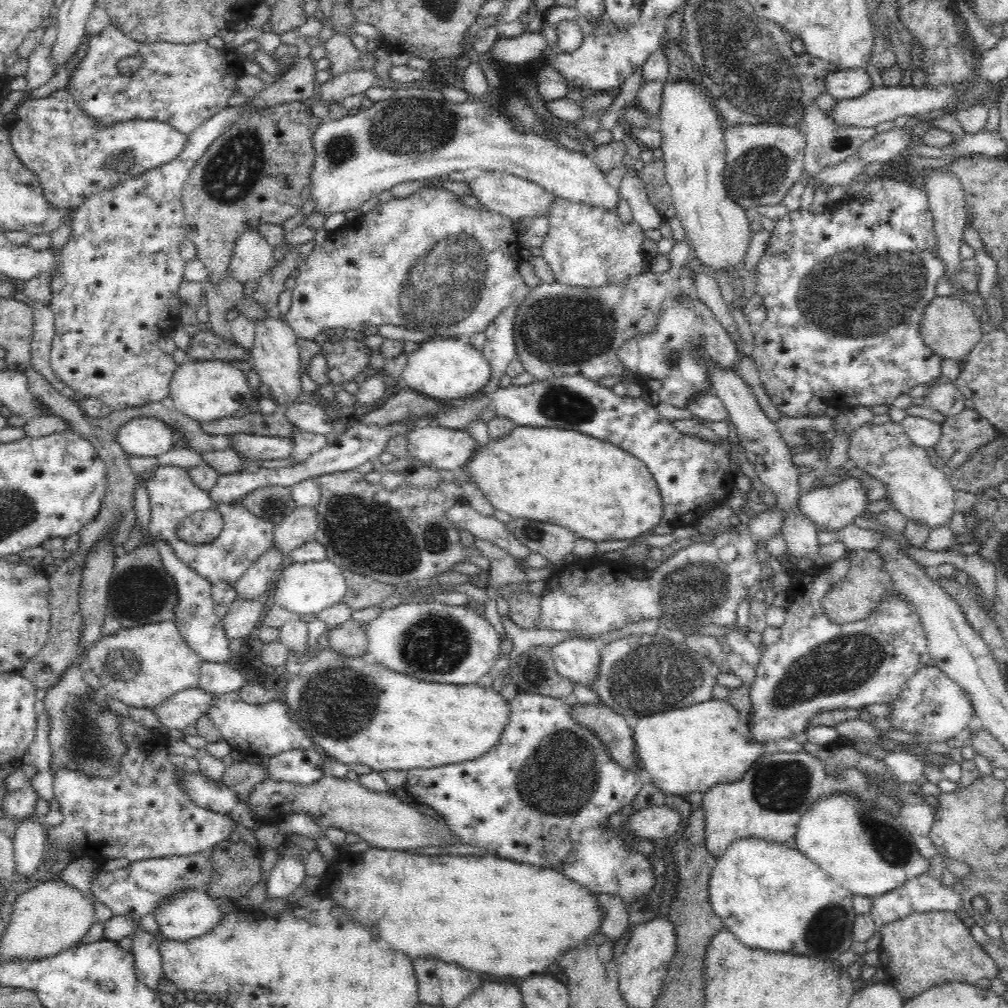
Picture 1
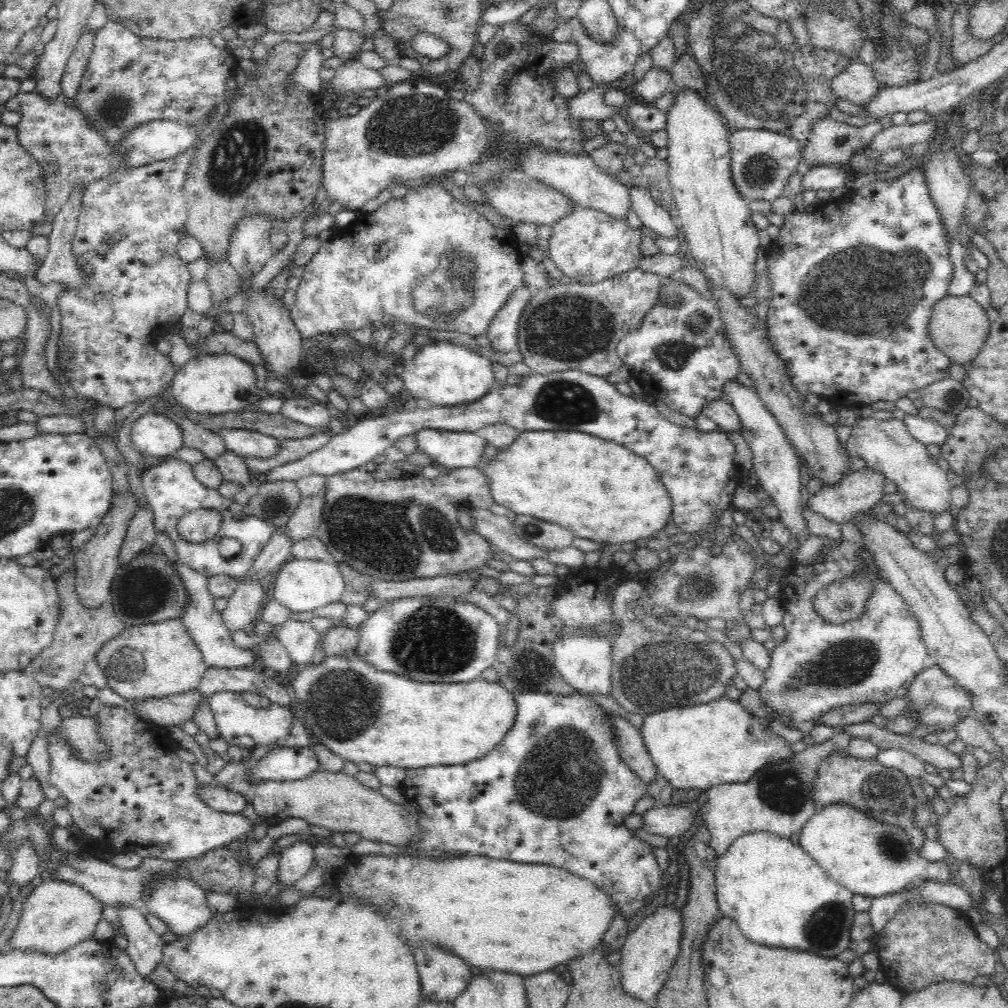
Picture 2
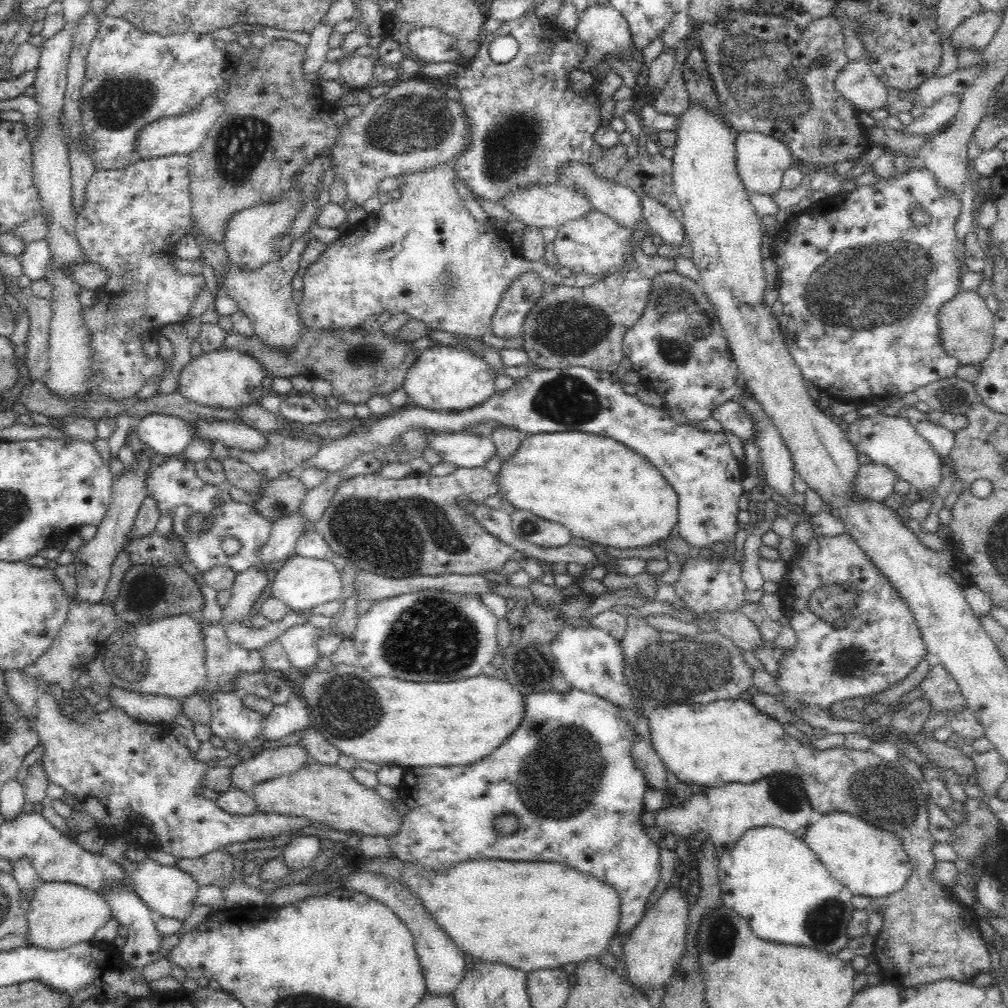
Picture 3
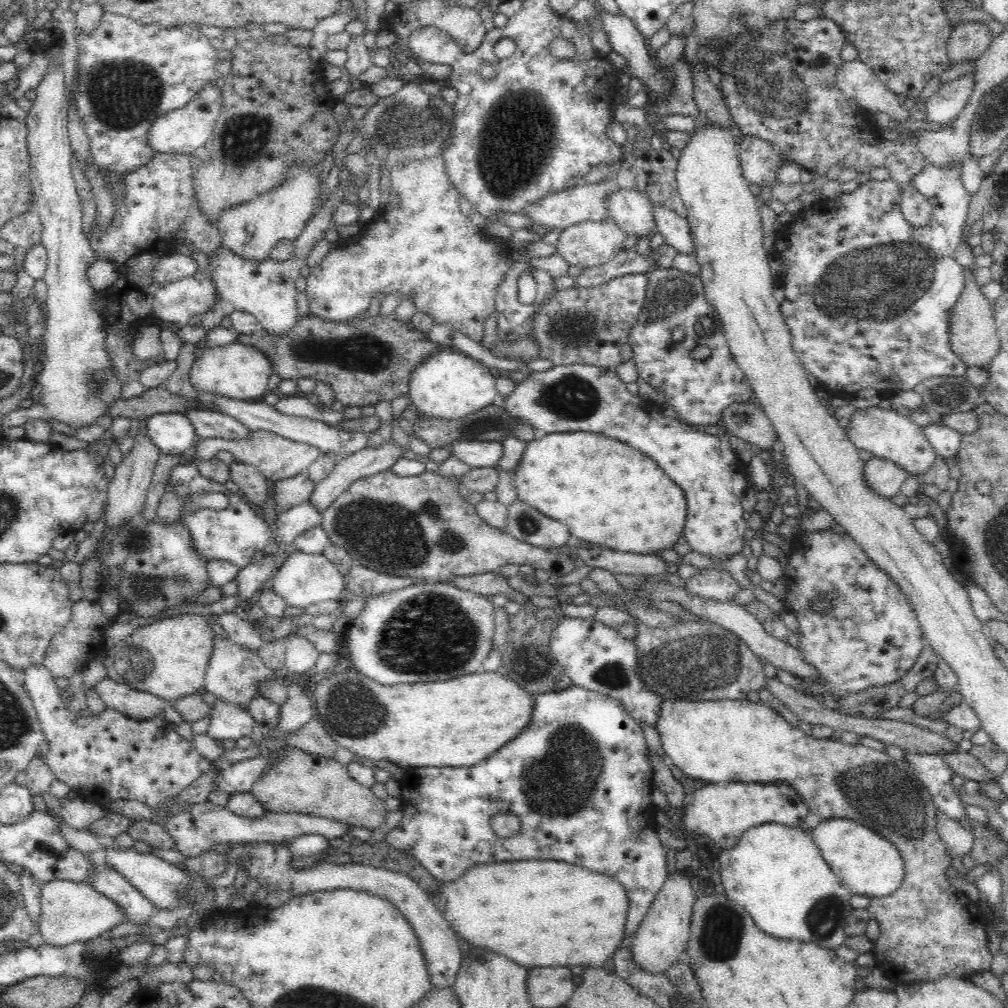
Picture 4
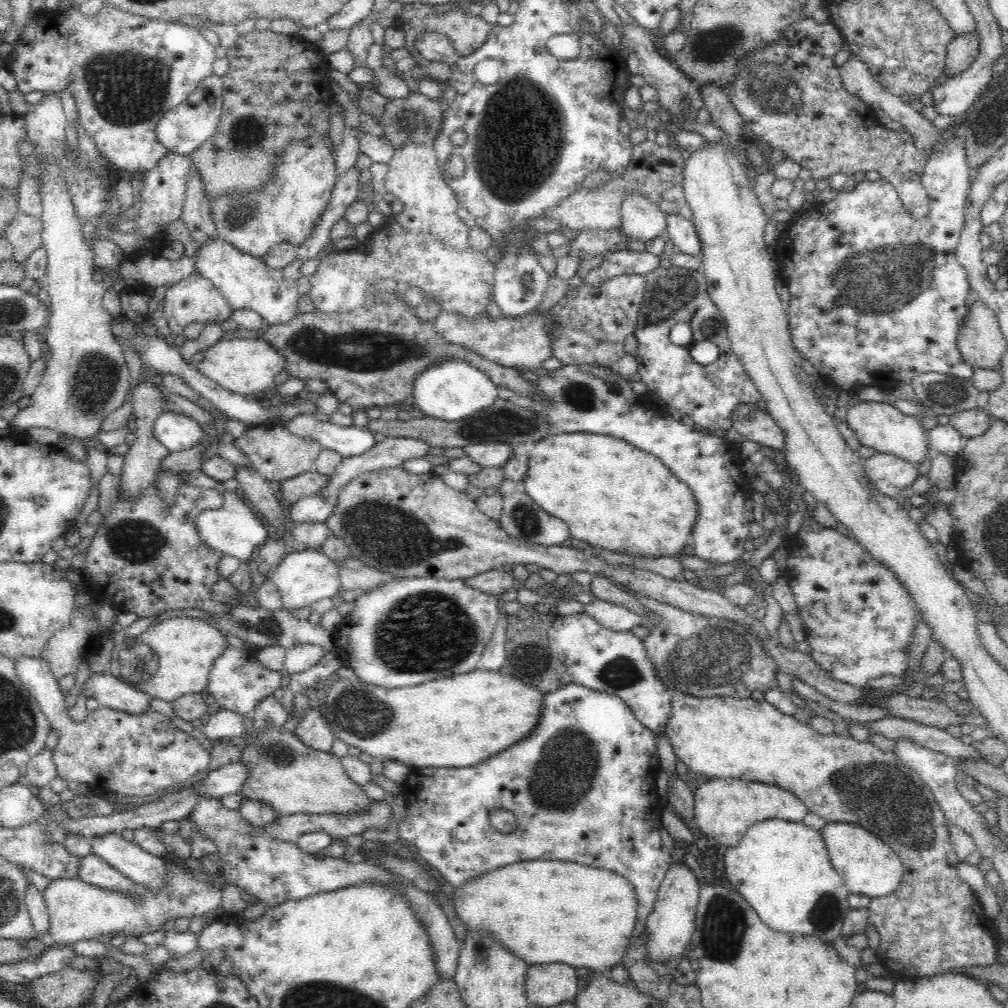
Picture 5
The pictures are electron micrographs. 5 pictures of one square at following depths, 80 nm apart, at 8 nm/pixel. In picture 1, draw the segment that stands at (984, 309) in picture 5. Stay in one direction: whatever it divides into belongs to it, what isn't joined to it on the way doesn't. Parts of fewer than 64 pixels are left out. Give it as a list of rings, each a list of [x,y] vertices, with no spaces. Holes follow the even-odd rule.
[[[947,296],[934,297],[924,308],[918,322],[918,334],[934,354],[963,363],[981,339],[980,323],[978,310],[972,304],[960,303],[960,300]]]

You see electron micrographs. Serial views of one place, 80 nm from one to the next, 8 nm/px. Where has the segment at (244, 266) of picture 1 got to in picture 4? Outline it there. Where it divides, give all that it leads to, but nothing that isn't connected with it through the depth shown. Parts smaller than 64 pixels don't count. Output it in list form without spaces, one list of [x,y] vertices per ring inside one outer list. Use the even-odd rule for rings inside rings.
[[[298,165],[288,172],[286,182],[250,202],[224,209],[217,222],[224,248],[228,248],[235,256],[252,262],[264,262],[270,259],[272,248],[279,240],[296,240],[306,226],[316,208],[316,198],[320,190],[320,170]]]

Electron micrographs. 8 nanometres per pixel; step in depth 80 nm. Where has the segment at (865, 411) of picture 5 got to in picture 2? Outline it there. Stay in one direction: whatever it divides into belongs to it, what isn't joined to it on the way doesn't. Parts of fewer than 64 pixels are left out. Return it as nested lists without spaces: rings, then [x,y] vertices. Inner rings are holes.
[[[873,417],[856,420],[851,426],[846,450],[848,456],[864,460],[866,469],[878,471],[884,475],[884,479],[894,482],[895,492],[902,495],[907,510],[923,510],[932,518],[949,512],[952,488],[949,478],[940,465],[930,459],[931,454],[926,451],[926,445],[908,433],[903,420],[894,417],[881,421]]]

